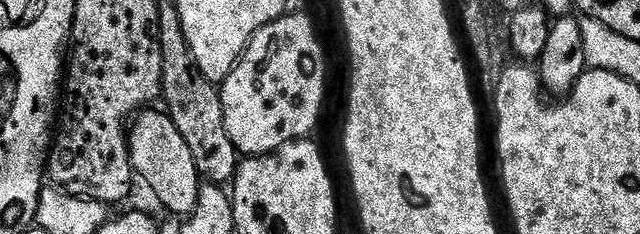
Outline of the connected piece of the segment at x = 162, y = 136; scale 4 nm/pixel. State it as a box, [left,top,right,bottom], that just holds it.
[127,109,203,217]

